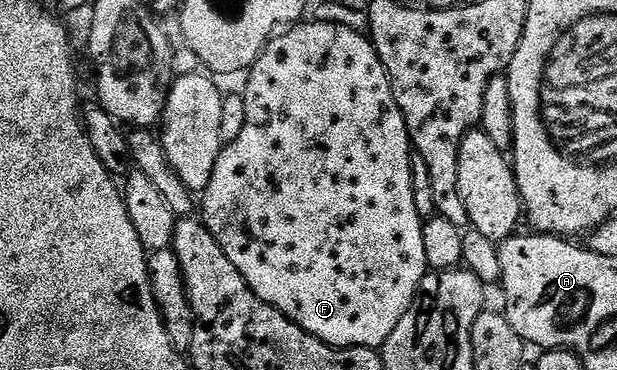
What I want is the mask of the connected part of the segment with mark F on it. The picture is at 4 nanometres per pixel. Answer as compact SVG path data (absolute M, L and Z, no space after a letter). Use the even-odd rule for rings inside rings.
M308 19L273 36L252 68L247 70L247 77L248 82L242 86L246 103L246 127L242 127L238 139L227 142L221 148L218 163L214 163L214 175L210 175L210 183L202 194L203 223L210 235L218 239L222 251L226 251L226 259L238 267L238 275L246 279L250 291L254 291L262 303L270 303L270 307L282 311L286 319L337 349L366 347L379 350L386 339L390 339L394 327L402 323L402 315L410 311L422 279L430 271L426 263L426 247L422 247L424 221L418 215L418 207L414 207L414 150L408 139L404 116L392 94L386 67L363 32L336 22Z

